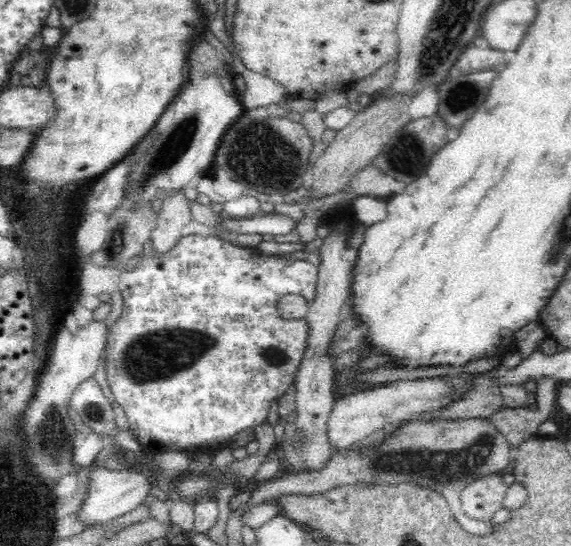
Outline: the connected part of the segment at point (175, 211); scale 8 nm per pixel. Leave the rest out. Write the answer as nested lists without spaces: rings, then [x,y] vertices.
[[[182,189],[167,197],[162,203],[156,227],[153,229],[151,243],[153,252],[165,253],[173,248],[182,237],[181,233],[191,220],[190,205],[185,200]]]

